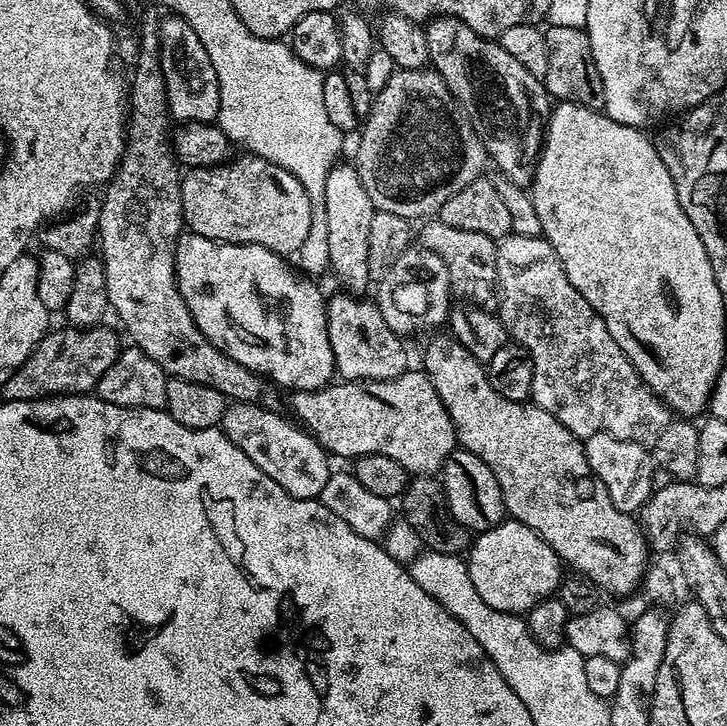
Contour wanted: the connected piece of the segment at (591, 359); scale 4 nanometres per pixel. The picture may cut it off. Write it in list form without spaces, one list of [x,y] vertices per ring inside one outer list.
[[[509,234],[496,246],[496,283],[501,295],[498,318],[504,323],[505,330],[515,343],[521,344],[532,356],[532,394],[531,403],[538,405],[546,414],[558,418],[566,430],[575,436],[587,438],[605,432],[614,434],[630,442],[638,442],[651,448],[654,442],[672,419],[671,409],[665,408],[652,392],[646,382],[634,370],[630,358],[610,338],[606,322],[574,290],[554,246],[543,236],[518,236]]]

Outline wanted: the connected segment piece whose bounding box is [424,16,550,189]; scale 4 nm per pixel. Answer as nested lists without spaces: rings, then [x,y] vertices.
[[[437,16],[427,21],[424,33],[426,46],[430,49],[428,58],[431,67],[443,78],[452,92],[452,100],[473,124],[477,138],[488,152],[489,161],[500,167],[499,175],[505,176],[519,188],[527,189],[532,183],[533,174],[536,173],[536,162],[540,158],[546,131],[545,113],[550,108],[550,100],[545,93],[541,77],[530,74],[526,66],[521,66],[512,55],[502,50],[499,42],[470,30],[470,26],[466,26],[466,22],[462,22],[457,16]]]

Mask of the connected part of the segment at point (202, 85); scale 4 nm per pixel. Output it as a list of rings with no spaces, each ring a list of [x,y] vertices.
[[[168,14],[160,21],[160,69],[166,82],[168,115],[180,124],[211,124],[220,114],[218,74],[206,54],[206,46],[184,21],[183,16]]]

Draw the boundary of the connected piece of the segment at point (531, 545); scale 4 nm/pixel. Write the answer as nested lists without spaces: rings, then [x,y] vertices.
[[[505,518],[501,524],[479,533],[471,541],[471,547],[466,552],[466,563],[470,582],[474,582],[474,590],[478,590],[478,598],[499,612],[526,614],[538,602],[549,599],[559,589],[562,581],[562,561],[555,550],[537,532],[530,530],[530,526],[511,518]]]

